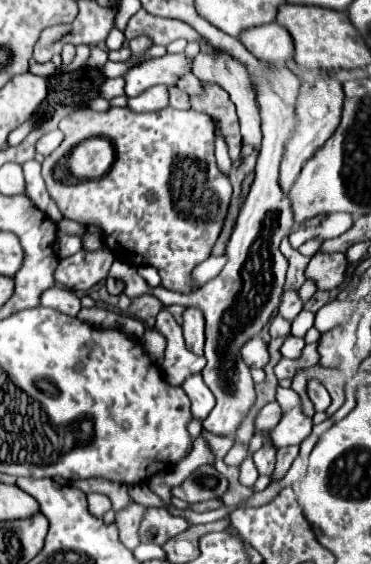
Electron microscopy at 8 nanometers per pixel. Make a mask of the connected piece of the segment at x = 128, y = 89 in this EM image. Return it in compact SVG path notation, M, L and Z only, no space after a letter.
M166 54L162 58L148 60L140 66L130 68L124 74L124 80L126 80L124 94L128 98L134 98L156 84L176 86L176 82L188 72L190 66L192 64L184 58L184 54Z

